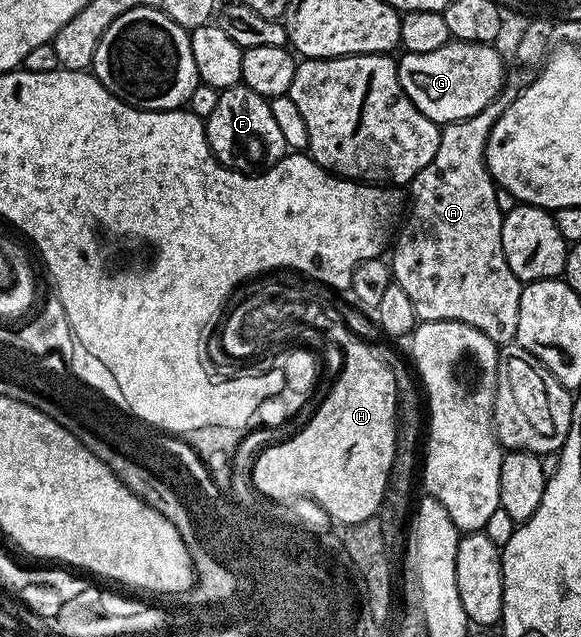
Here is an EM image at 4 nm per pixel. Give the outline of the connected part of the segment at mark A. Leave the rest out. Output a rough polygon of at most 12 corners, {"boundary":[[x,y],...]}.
{"boundary":[[507,103],[441,127],[407,187],[391,279],[418,320],[517,338],[485,141]]}

